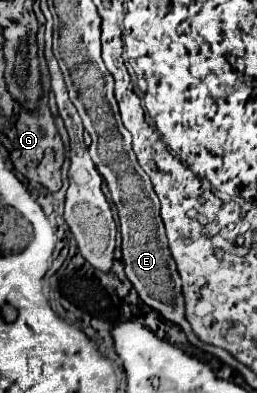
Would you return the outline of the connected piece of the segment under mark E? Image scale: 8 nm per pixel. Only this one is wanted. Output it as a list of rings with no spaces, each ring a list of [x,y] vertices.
[[[87,33],[81,35],[81,43],[65,43],[57,37],[53,43],[53,53],[59,61],[59,67],[65,75],[65,83],[69,89],[69,99],[77,107],[85,131],[91,135],[93,143],[89,147],[91,159],[105,179],[111,199],[117,205],[119,213],[119,229],[121,229],[121,253],[123,253],[123,263],[125,263],[125,275],[137,289],[139,299],[149,305],[151,309],[159,311],[167,321],[179,325],[187,339],[197,345],[199,349],[213,353],[219,357],[223,363],[229,363],[233,357],[225,353],[223,349],[217,349],[213,345],[201,345],[201,341],[195,337],[191,331],[185,311],[183,311],[183,295],[181,295],[181,279],[175,269],[175,261],[171,259],[171,253],[167,249],[167,237],[165,237],[165,227],[159,215],[159,199],[153,191],[153,185],[147,177],[147,173],[139,167],[137,157],[131,149],[131,133],[123,127],[121,117],[119,117],[119,107],[113,95],[113,77],[105,69],[103,59],[101,59],[101,45],[99,45],[99,35],[97,33]]]

